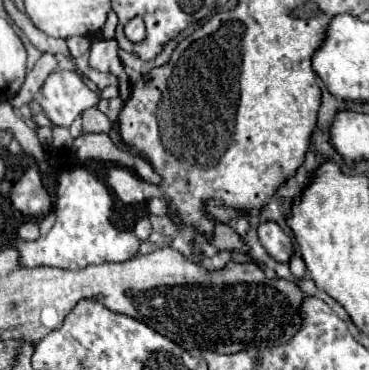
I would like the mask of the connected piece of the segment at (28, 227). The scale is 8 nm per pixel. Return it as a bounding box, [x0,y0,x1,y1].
[19,221,39,241]

